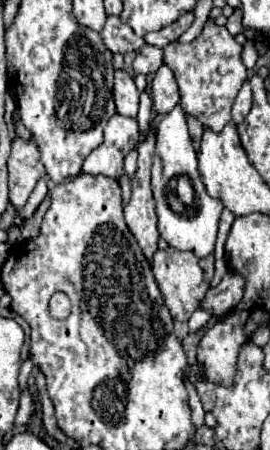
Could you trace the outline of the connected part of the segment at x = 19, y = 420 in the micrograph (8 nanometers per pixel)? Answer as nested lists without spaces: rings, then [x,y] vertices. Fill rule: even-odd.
[[[24,387],[22,397],[20,397],[20,409],[18,409],[18,415],[16,415],[16,425],[26,425],[28,419],[32,417],[32,413],[34,413],[34,401],[32,401],[28,387]]]

